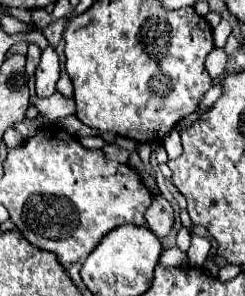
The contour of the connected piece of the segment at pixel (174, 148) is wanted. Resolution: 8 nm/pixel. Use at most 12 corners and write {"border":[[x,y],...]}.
{"border":[[173,129],[163,145],[169,159],[181,155],[179,131]]}

